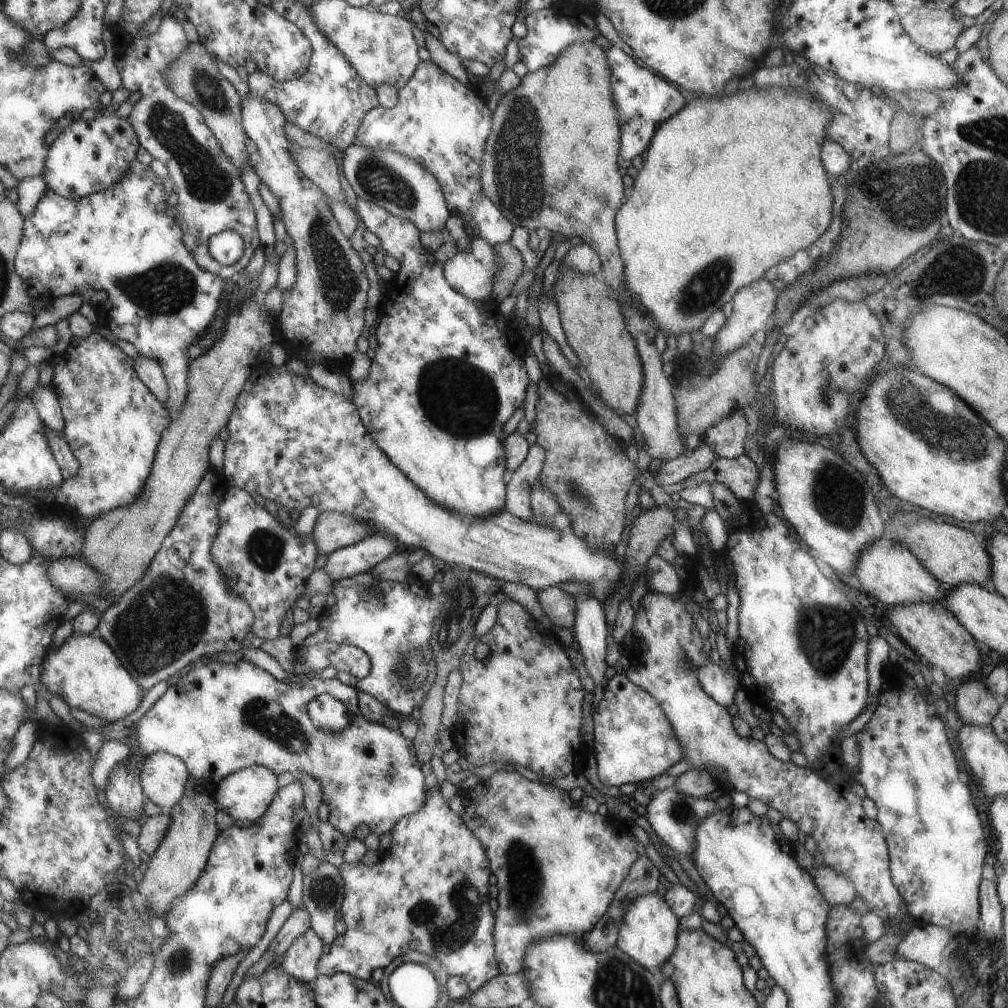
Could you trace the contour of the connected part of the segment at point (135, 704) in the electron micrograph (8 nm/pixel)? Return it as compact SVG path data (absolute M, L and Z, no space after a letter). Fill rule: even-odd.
M94 633L71 634L58 647L53 647L47 653L45 664L42 666L41 682L52 695L59 697L69 707L78 708L103 720L105 724L121 720L135 712L143 700L143 687L133 678L132 673L124 667L114 648L103 637Z

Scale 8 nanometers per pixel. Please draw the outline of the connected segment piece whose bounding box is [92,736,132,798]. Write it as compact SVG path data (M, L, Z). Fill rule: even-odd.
M121 736L107 737L105 743L99 749L92 768L92 775L103 798L115 764L119 764L123 758L130 756L130 753L132 753L130 746L124 744Z

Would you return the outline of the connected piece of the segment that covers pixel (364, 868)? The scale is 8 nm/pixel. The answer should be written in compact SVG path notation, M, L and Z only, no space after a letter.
M433 788L431 792L429 792L429 796L427 796L427 800L420 811L416 813L410 814L409 816L404 816L401 818L395 826L391 830L391 842L389 846L389 856L385 856L385 858L379 858L379 862L373 864L364 865L363 863L341 863L338 866L338 871L340 872L341 878L344 882L344 895L342 903L340 904L341 918L345 922L345 932L343 934L339 934L335 937L335 940L331 942L329 951L327 953L322 953L317 961L316 971L319 975L331 976L335 973L349 973L351 976L359 977L360 979L367 980L371 976L371 971L375 968L383 968L390 960L393 960L394 956L399 956L399 954L403 954L406 950L415 949L418 950L421 954L429 954L429 956L435 956L437 960L440 962L441 969L445 970L448 976L460 976L468 986L468 992L472 993L474 990L477 990L482 986L483 983L487 983L489 979L492 979L494 976L497 976L499 970L497 970L497 962L495 962L496 956L493 956L493 941L495 940L495 931L493 930L493 914L491 914L491 910L489 910L489 904L487 904L487 878L489 878L490 868L487 866L488 855L484 851L484 848L481 846L480 841L477 840L477 837L470 831L470 828L462 821L462 817L455 814L455 812L451 811L447 806L447 799L443 798L441 793L439 792L439 788Z

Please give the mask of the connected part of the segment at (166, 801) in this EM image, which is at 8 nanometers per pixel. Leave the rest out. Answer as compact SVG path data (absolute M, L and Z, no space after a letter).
M159 751L145 758L140 775L147 798L161 809L171 810L184 798L190 772L181 757Z

